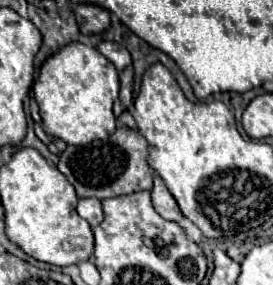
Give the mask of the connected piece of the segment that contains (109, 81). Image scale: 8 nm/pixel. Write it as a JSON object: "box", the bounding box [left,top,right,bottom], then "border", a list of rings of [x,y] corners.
{"box":[34,42,118,144],"border":[[[70,42],[52,54],[40,68],[40,74],[34,82],[34,98],[40,106],[42,128],[46,134],[64,140],[66,144],[90,144],[92,140],[108,138],[116,131],[116,116],[113,113],[113,104],[118,96],[118,70],[110,60],[100,56],[96,48],[86,46],[82,42]]]}

